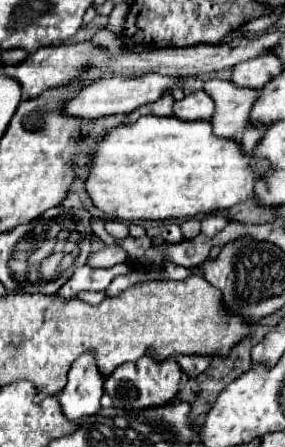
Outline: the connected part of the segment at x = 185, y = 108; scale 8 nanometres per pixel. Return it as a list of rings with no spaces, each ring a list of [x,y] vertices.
[[[204,89],[188,93],[182,101],[174,103],[174,117],[184,121],[208,121],[214,115],[214,99]]]

